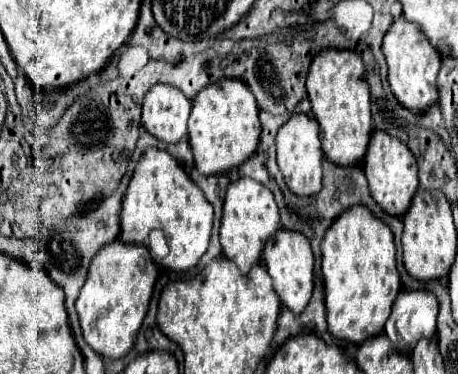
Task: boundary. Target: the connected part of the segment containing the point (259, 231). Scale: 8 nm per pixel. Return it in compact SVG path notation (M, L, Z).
M241 177L227 185L219 237L223 255L231 259L241 269L241 273L249 273L249 269L261 261L263 245L277 229L279 229L279 211L273 193L265 185L249 177Z

